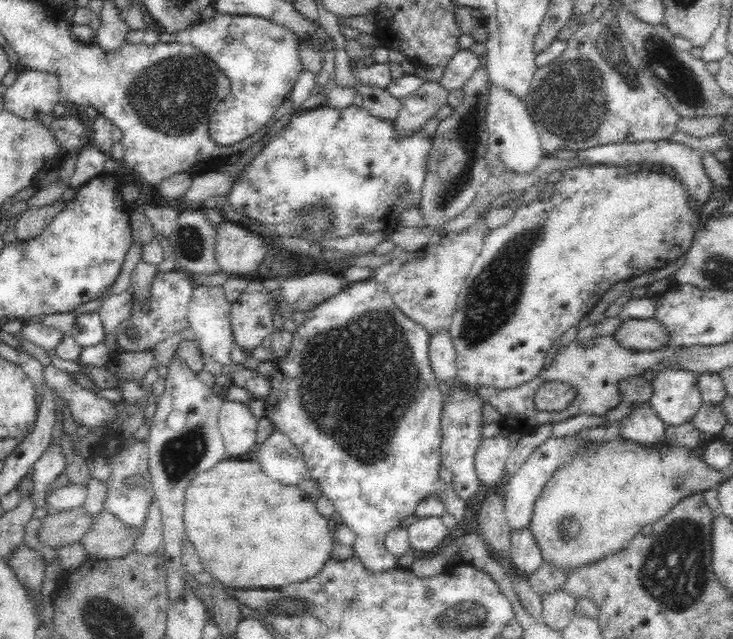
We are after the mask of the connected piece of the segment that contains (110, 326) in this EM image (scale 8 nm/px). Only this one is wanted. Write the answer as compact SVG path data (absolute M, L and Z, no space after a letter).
M130 290L124 291L120 294L112 294L104 298L101 302L101 306L99 306L98 312L100 313L100 319L102 319L102 325L104 325L104 344L107 346L105 342L105 336L109 333L116 332L120 323L124 322L131 313L132 310L132 292Z

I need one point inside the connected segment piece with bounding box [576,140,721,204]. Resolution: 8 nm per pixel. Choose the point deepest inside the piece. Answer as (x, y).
(685, 162)

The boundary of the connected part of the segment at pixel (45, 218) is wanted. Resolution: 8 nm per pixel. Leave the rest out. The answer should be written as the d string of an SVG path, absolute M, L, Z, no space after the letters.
M60 200L54 204L48 204L48 206L40 206L40 208L30 207L20 215L20 220L16 222L14 232L17 240L25 241L42 234L44 227L50 224L54 220L54 216L65 206L65 203Z

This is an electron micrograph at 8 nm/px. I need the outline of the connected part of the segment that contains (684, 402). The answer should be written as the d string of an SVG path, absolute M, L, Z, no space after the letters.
M666 368L656 372L649 401L652 409L666 426L678 426L692 421L703 403L697 387L697 373L681 368Z

